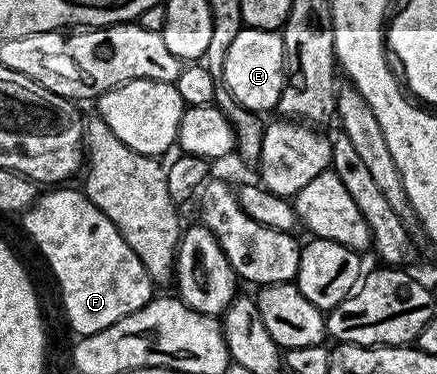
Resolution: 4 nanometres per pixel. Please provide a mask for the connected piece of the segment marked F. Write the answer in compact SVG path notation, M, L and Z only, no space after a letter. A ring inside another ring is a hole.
M61 185L38 194L36 201L28 211L20 216L25 231L37 242L39 250L45 254L53 275L57 278L57 287L61 290L61 303L65 306L65 319L74 331L74 336L94 335L143 309L155 297L155 284L143 261L135 257L131 245L123 241L119 229L101 212L80 190L72 191L69 185Z

